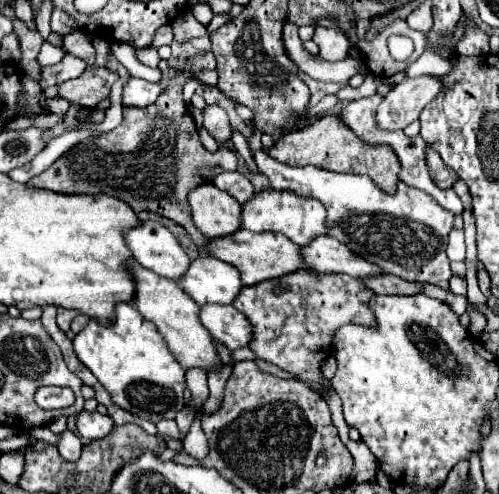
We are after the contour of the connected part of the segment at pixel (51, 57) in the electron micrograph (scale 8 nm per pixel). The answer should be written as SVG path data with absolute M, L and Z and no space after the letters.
M45 41L43 47L41 47L41 53L39 53L37 61L39 61L41 65L55 65L55 63L59 63L63 57L65 57L65 51L63 51L61 47Z

